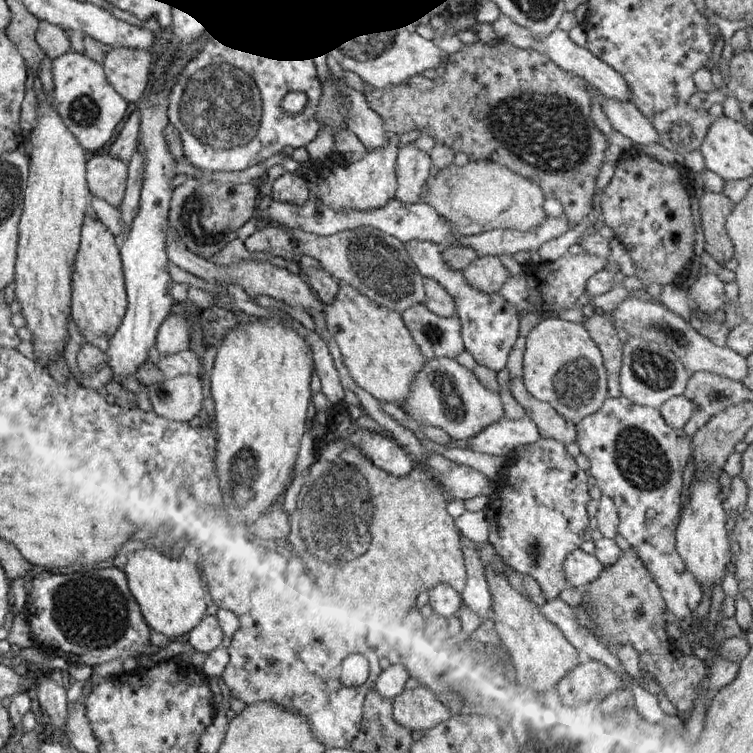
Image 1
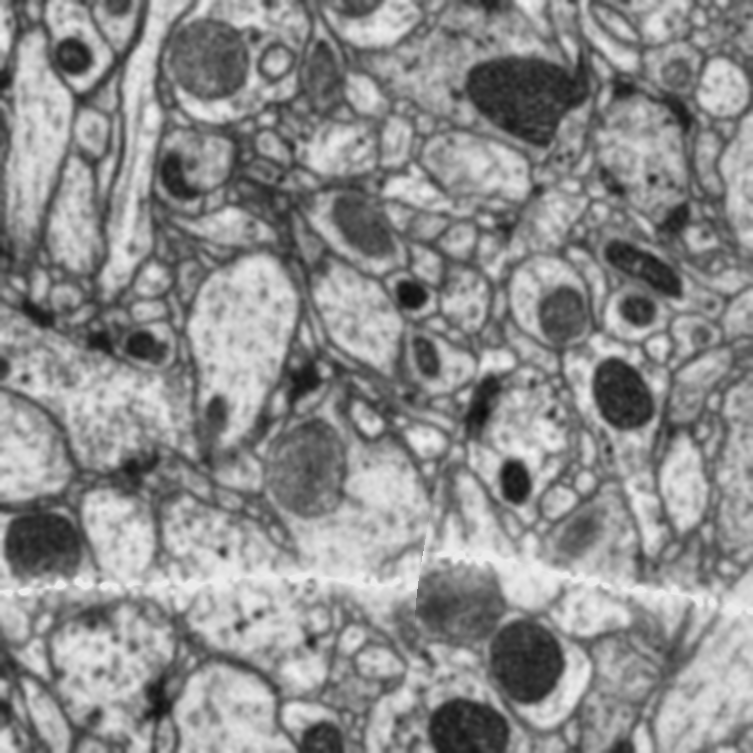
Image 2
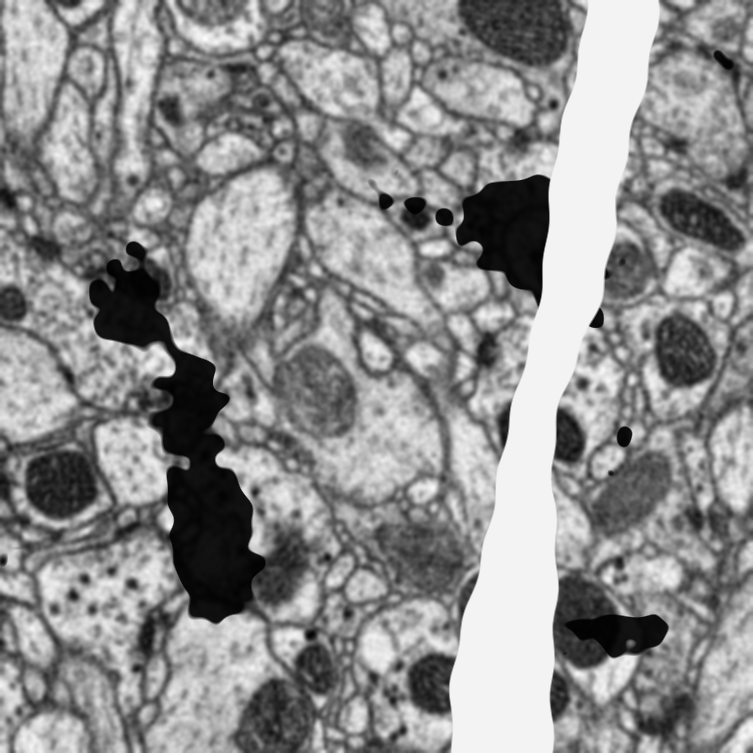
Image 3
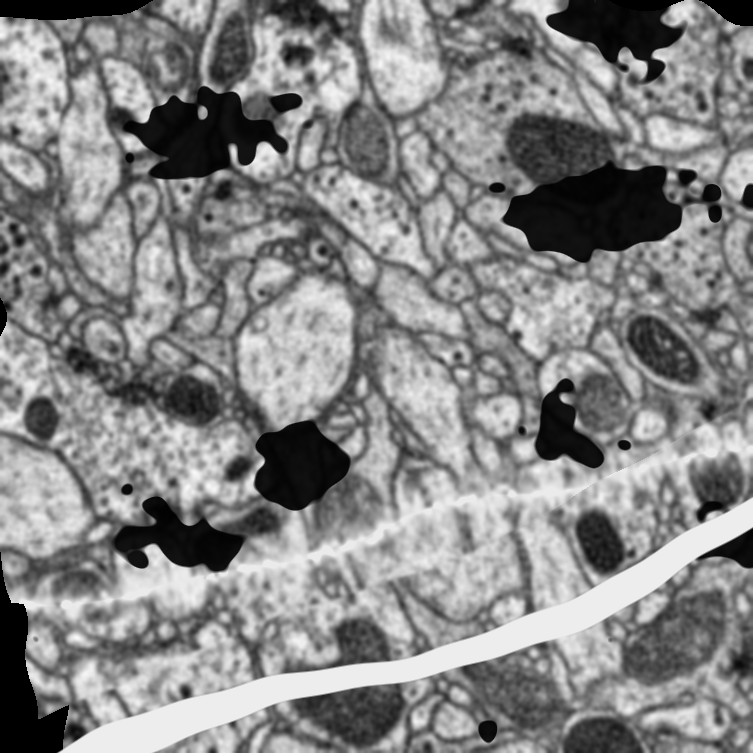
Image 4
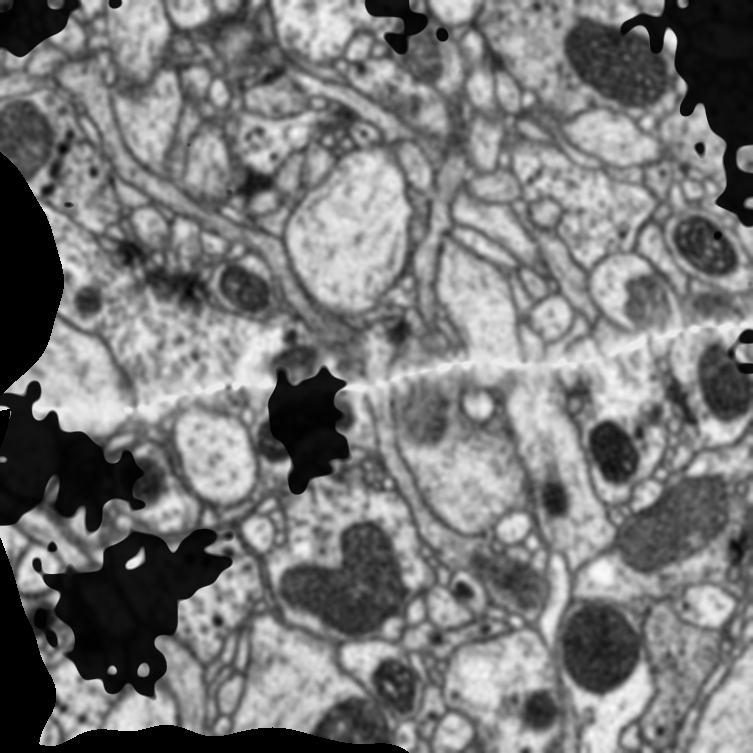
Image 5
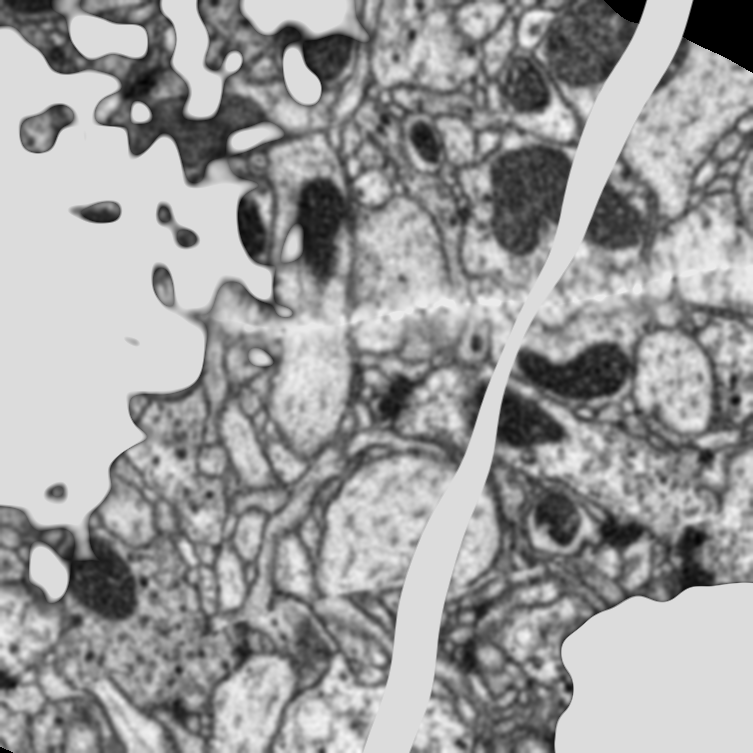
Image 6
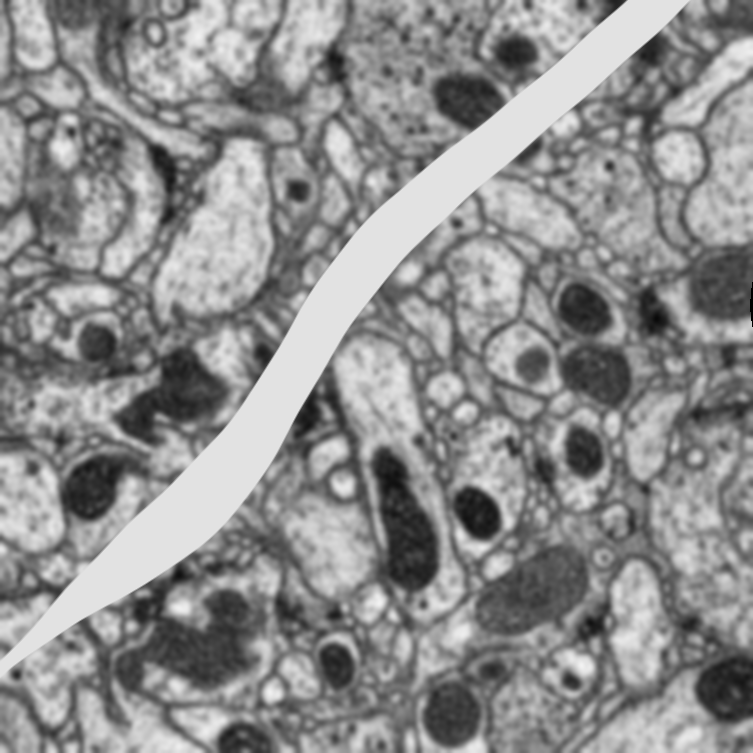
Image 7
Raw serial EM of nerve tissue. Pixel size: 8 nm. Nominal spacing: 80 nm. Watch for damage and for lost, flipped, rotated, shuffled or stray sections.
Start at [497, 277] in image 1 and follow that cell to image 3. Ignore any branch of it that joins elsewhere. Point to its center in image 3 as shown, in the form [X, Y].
[460, 167]

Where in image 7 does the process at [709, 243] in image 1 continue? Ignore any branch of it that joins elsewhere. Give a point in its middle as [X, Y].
[671, 199]

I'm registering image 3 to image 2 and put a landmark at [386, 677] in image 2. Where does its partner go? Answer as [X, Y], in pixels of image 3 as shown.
[374, 600]

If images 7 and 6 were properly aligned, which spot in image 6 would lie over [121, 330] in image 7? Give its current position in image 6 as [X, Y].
[529, 527]

